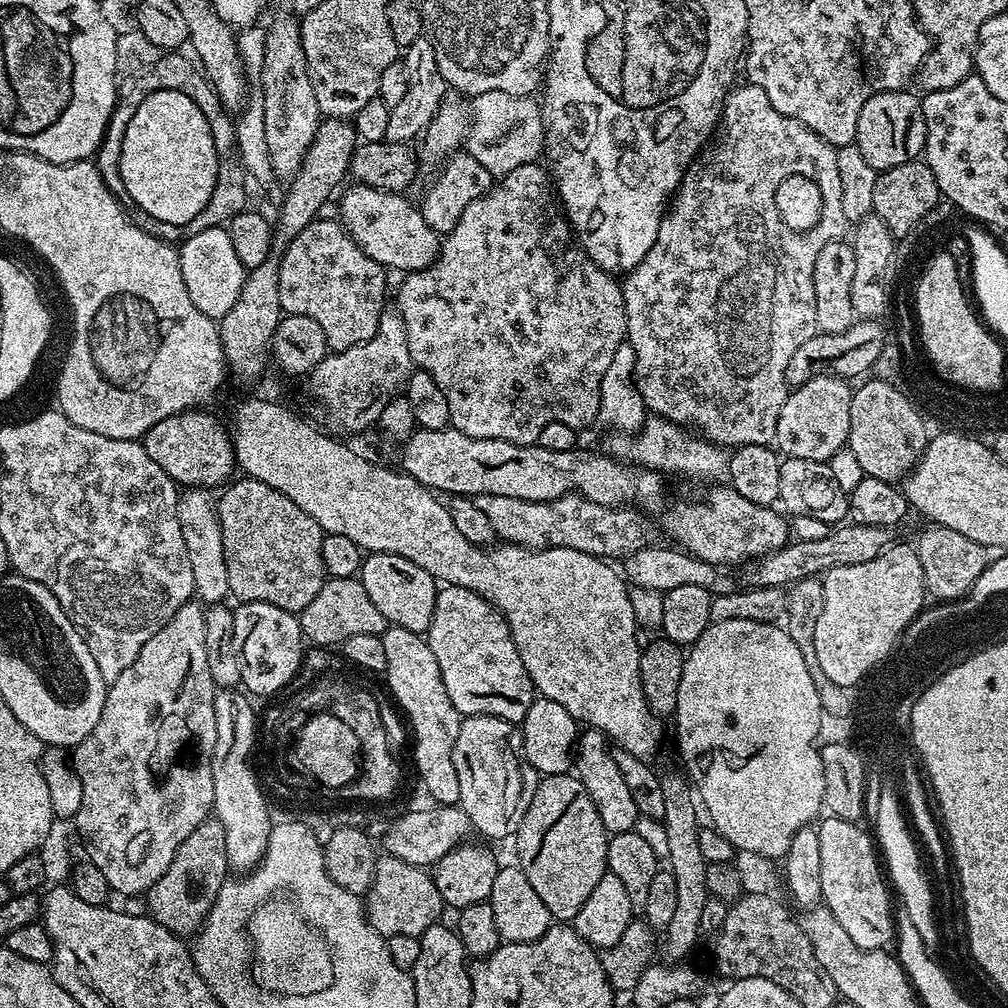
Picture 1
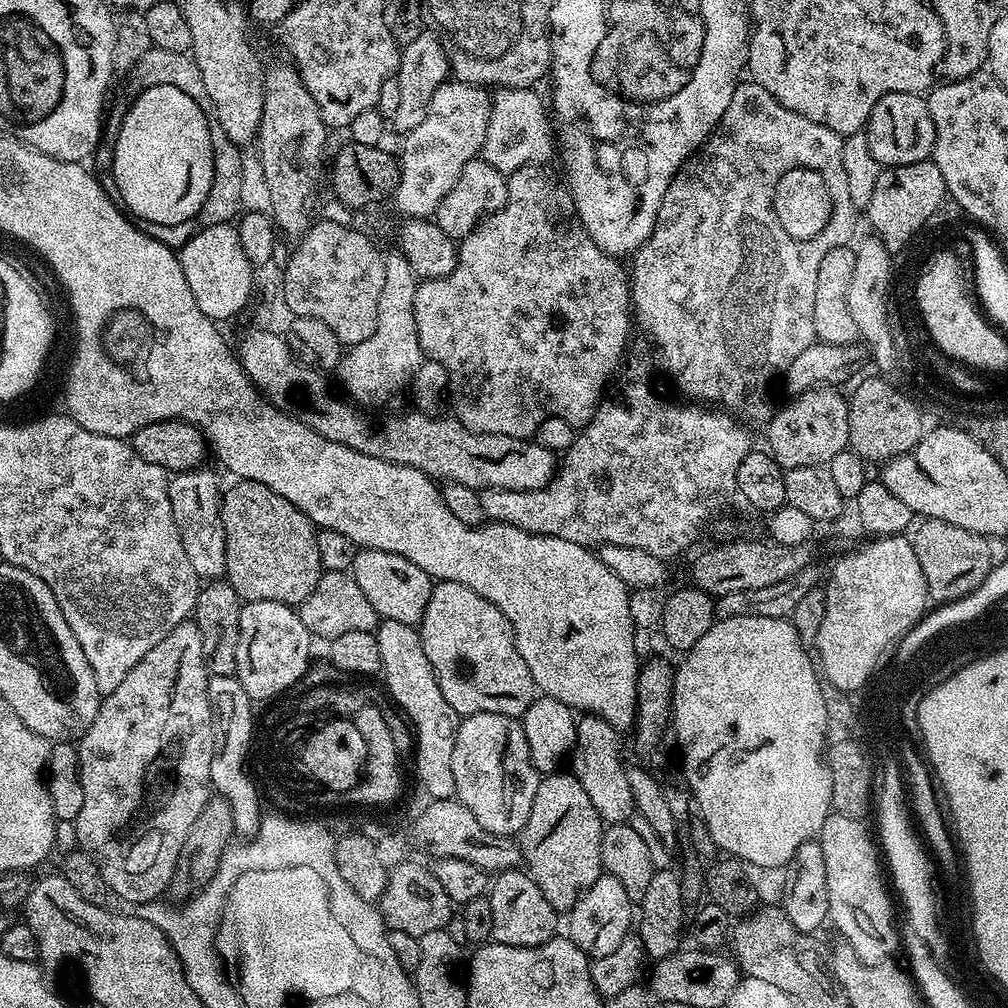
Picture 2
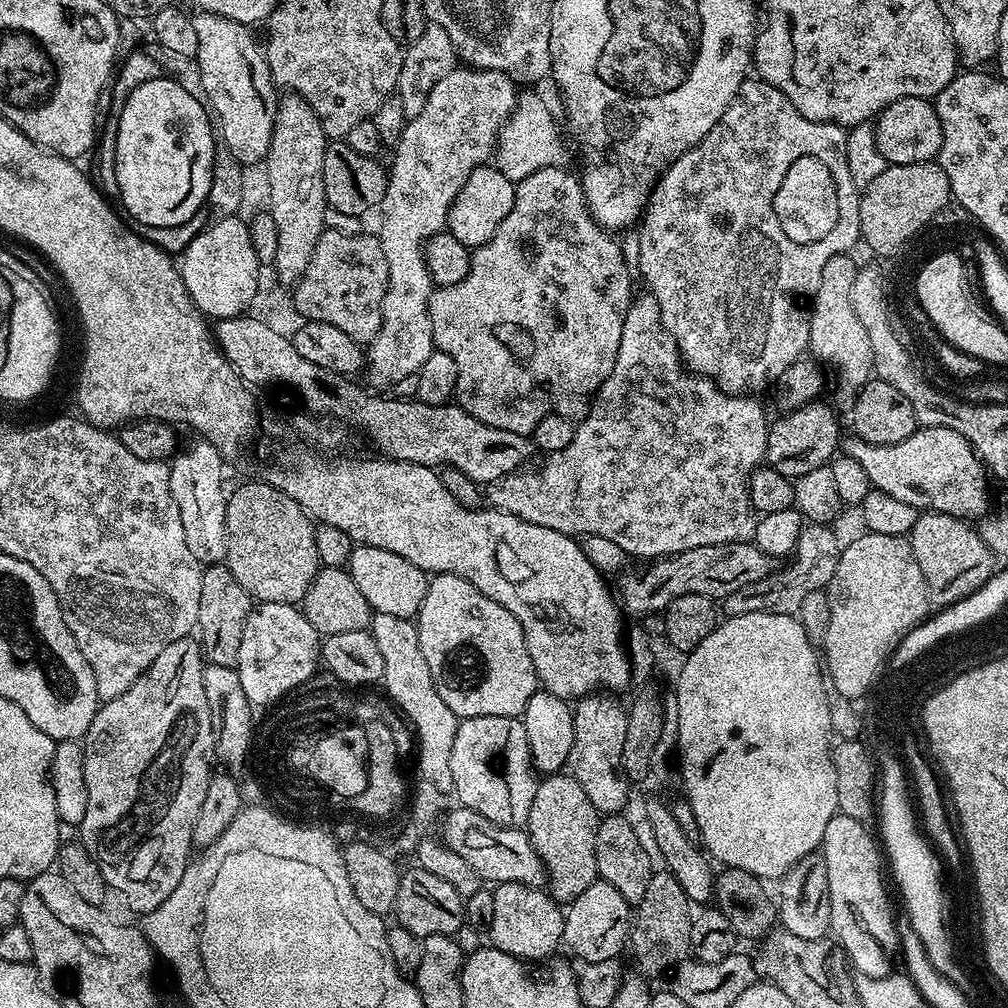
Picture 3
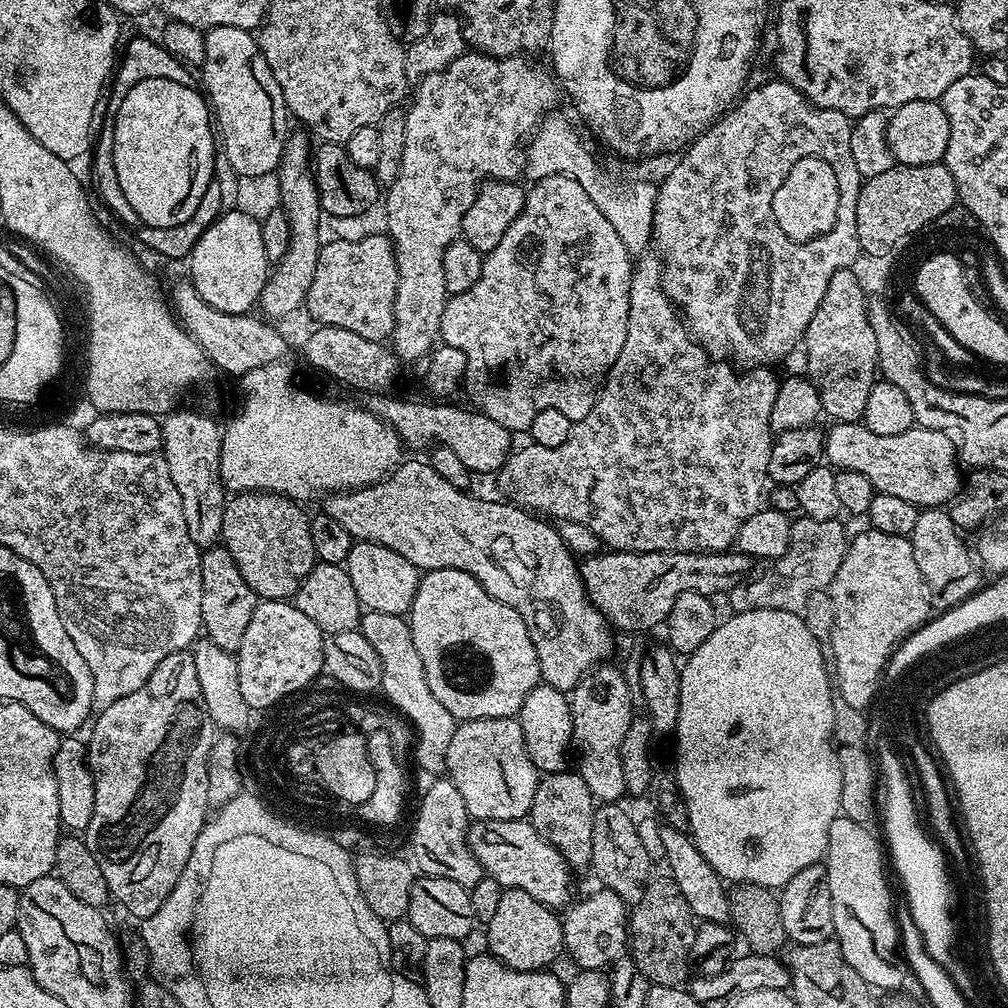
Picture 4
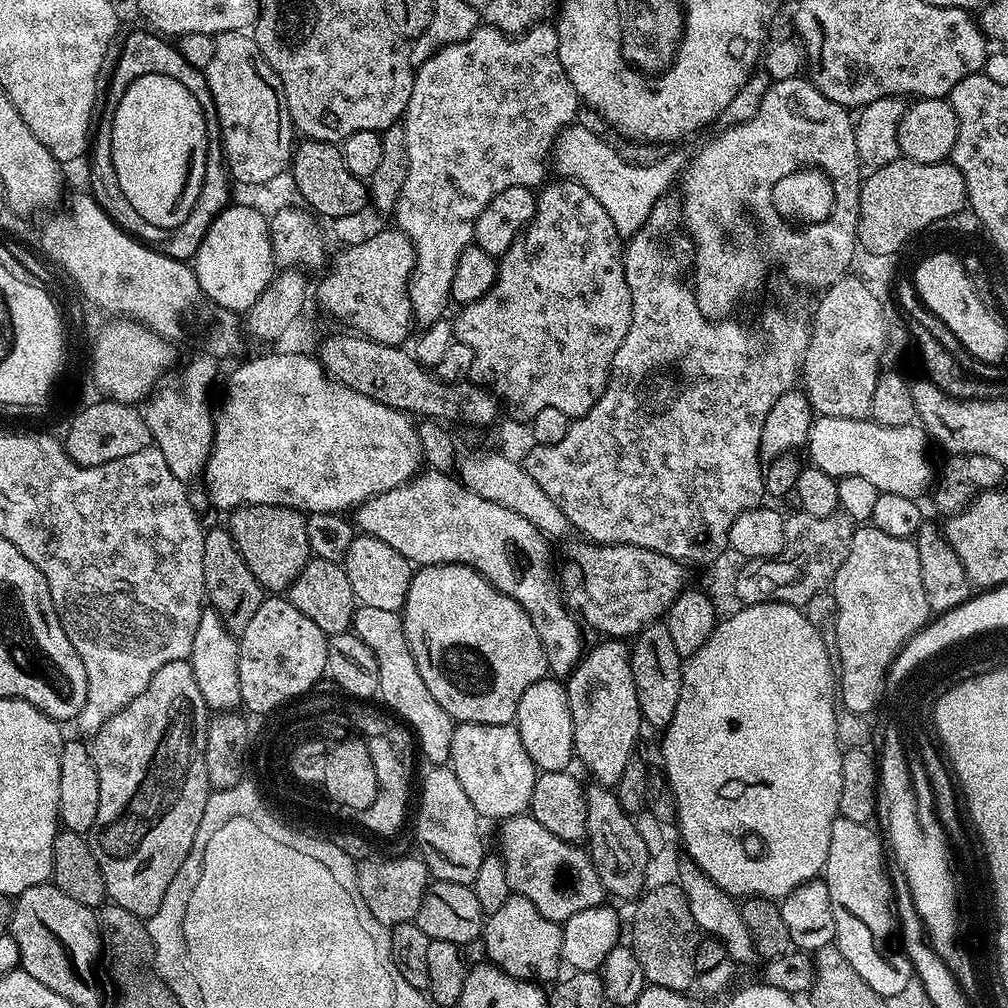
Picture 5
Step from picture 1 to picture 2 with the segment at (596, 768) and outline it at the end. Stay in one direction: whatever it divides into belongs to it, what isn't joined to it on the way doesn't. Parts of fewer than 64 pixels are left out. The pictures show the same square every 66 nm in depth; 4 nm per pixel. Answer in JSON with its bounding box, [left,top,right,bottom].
[570,715,636,825]

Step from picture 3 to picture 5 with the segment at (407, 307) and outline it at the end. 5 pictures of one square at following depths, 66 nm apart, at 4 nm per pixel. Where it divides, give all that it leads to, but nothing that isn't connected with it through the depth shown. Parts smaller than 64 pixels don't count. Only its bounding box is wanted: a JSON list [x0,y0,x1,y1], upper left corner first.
[394,23,582,326]

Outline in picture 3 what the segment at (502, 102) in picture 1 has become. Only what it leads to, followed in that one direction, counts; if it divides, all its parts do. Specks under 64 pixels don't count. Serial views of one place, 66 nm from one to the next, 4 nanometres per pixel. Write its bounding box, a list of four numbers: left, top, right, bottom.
[494,90,565,182]

